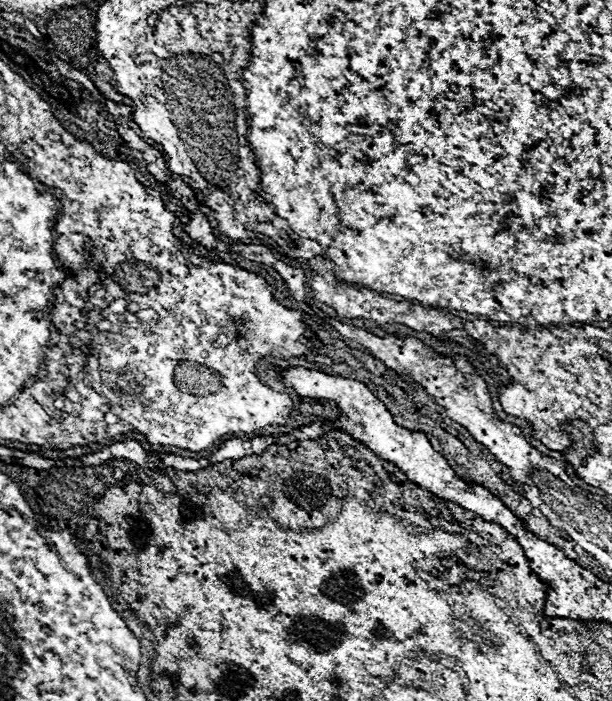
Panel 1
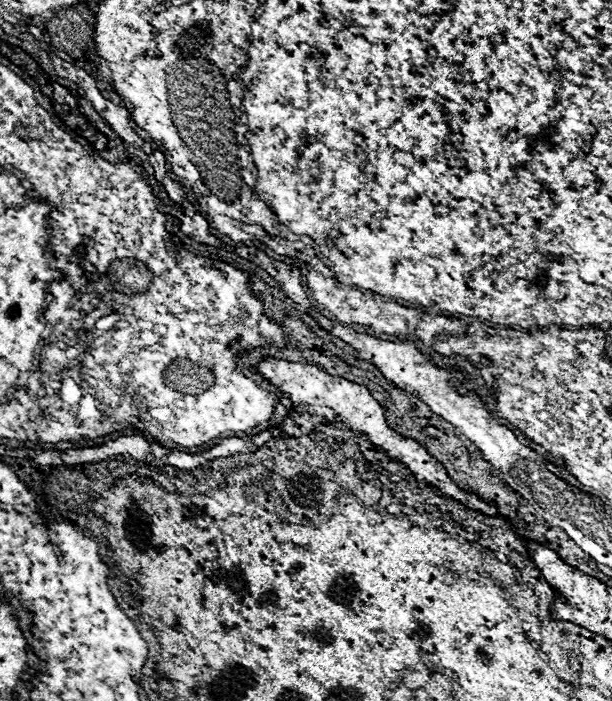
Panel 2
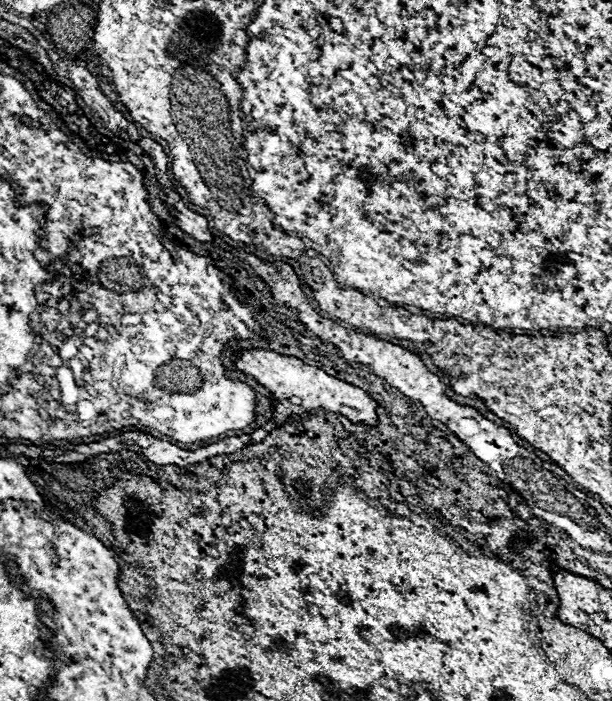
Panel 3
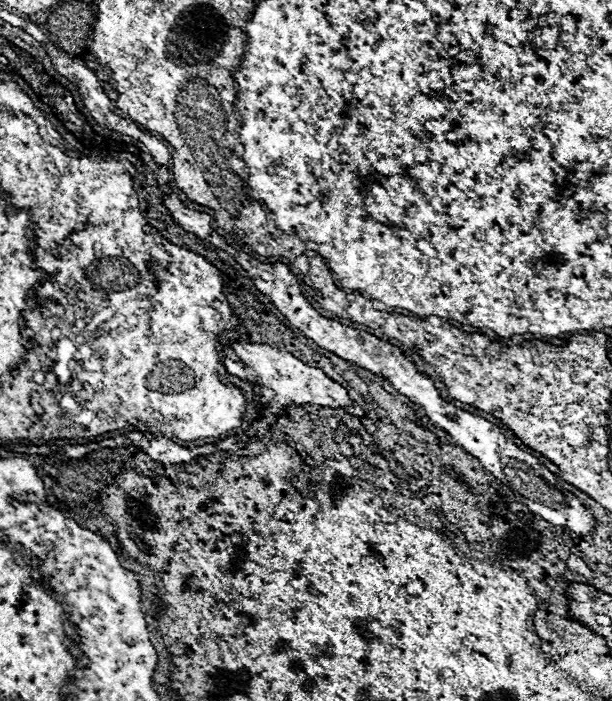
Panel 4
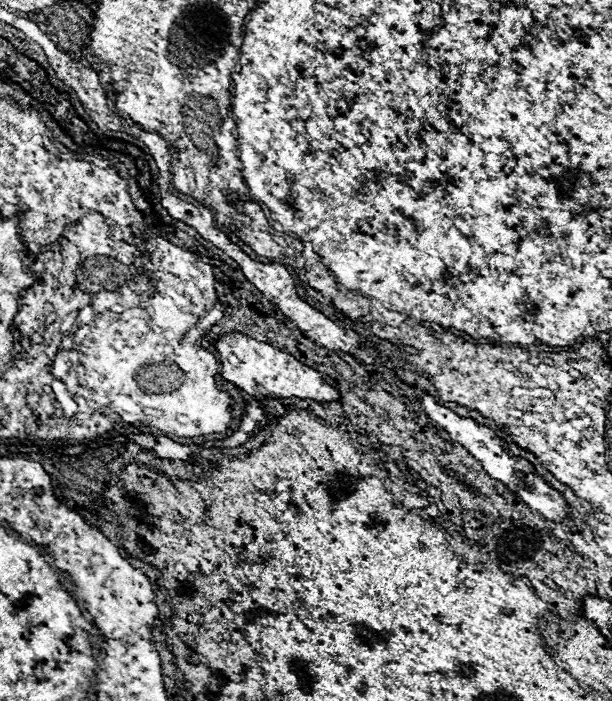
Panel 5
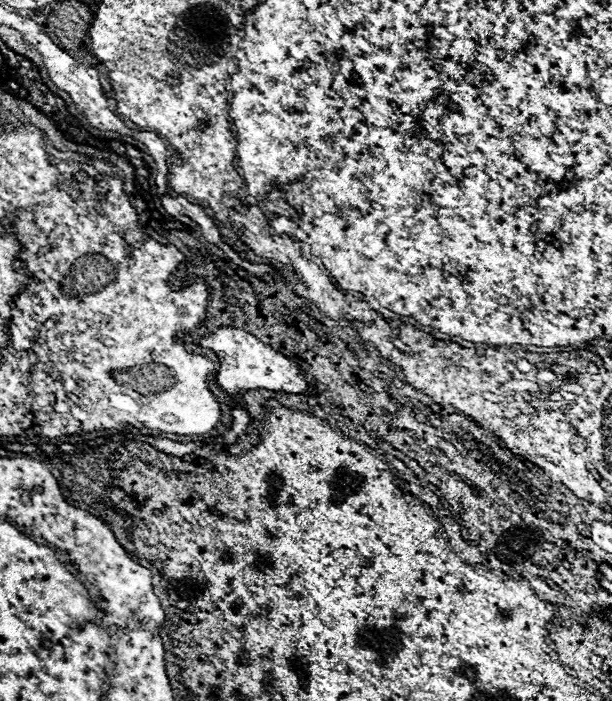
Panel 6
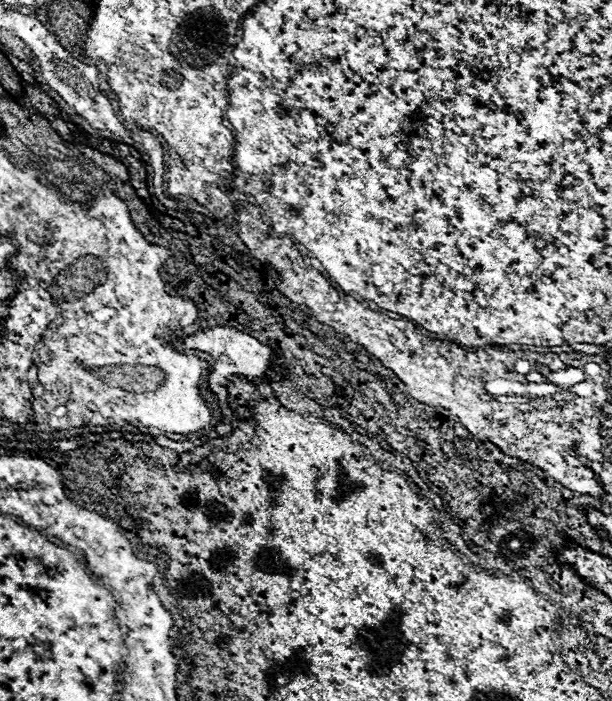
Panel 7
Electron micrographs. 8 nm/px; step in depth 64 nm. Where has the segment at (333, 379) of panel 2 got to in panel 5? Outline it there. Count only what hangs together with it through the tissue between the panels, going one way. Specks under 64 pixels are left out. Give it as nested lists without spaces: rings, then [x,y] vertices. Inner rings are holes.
[[[226,334],[216,340],[220,352],[222,376],[234,382],[246,394],[270,394],[272,398],[300,398],[316,402],[340,402],[342,396],[334,386],[328,386],[318,370],[304,366],[292,354],[286,354],[266,342],[258,342],[246,334]]]

